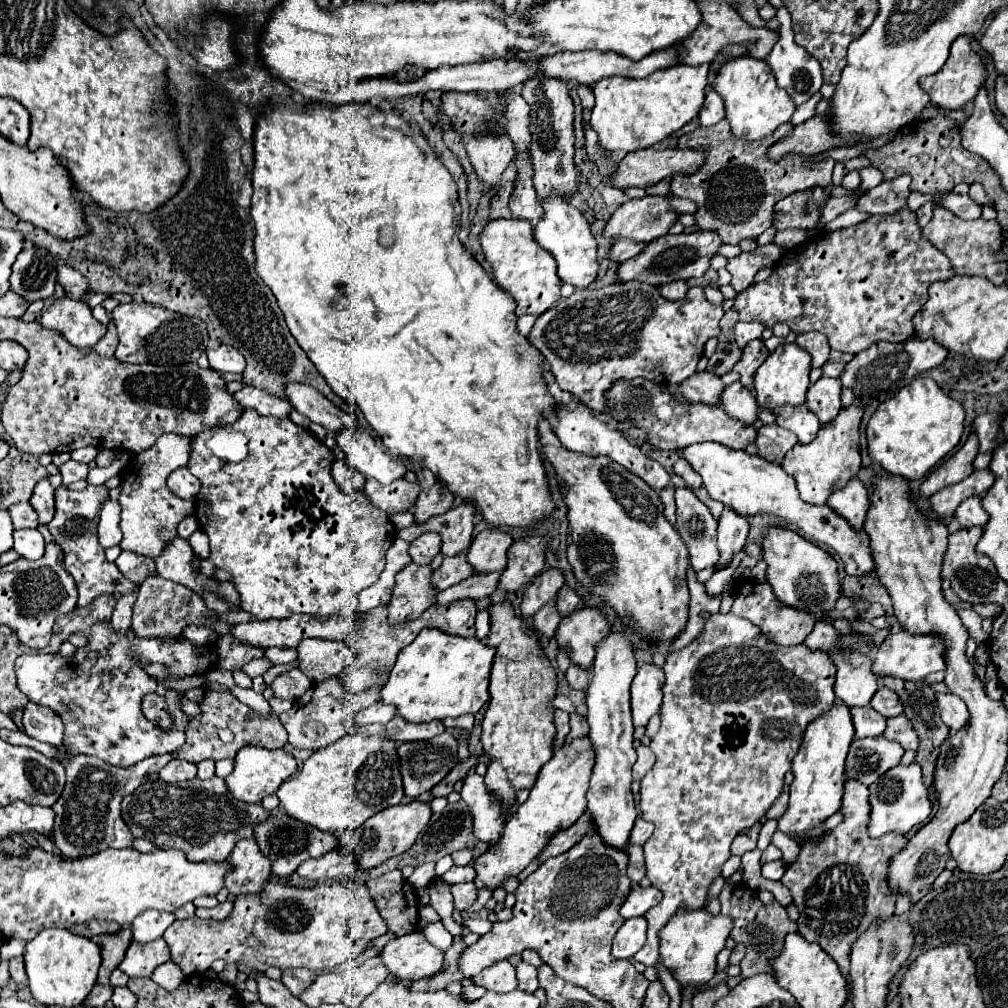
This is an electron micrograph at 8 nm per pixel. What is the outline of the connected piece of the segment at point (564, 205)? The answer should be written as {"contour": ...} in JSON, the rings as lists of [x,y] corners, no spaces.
{"contour":[[[551,192],[547,198],[537,198],[539,206],[543,208],[543,216],[533,226],[533,238],[553,254],[557,260],[557,274],[561,280],[573,284],[575,288],[587,288],[597,276],[597,242],[591,234],[589,222],[583,214],[567,202],[565,196]]]}

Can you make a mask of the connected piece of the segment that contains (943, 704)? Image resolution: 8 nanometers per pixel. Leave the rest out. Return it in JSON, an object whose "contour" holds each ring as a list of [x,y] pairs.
{"contour":[[[937,694],[937,704],[939,704],[939,710],[941,710],[941,720],[953,732],[967,724],[969,712],[967,712],[967,706],[961,698],[957,698],[953,694]]]}

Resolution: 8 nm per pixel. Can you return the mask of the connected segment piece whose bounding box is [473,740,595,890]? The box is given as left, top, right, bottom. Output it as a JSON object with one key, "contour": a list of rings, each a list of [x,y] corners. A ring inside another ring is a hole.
{"contour":[[[575,740],[571,746],[565,744],[561,750],[555,750],[553,758],[539,772],[529,798],[505,822],[501,838],[493,842],[487,848],[487,852],[483,852],[475,860],[473,868],[477,872],[475,876],[477,890],[499,888],[505,882],[505,878],[517,876],[549,844],[551,834],[557,834],[575,824],[575,820],[587,810],[585,792],[589,788],[593,762],[595,762],[593,746],[589,740]]]}

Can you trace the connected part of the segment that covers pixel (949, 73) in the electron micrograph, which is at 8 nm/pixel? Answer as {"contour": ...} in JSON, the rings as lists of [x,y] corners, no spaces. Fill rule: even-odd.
{"contour":[[[961,36],[951,44],[951,54],[945,66],[935,74],[935,84],[929,90],[931,104],[947,110],[959,110],[977,96],[983,82],[983,62],[971,50],[969,38]]]}

